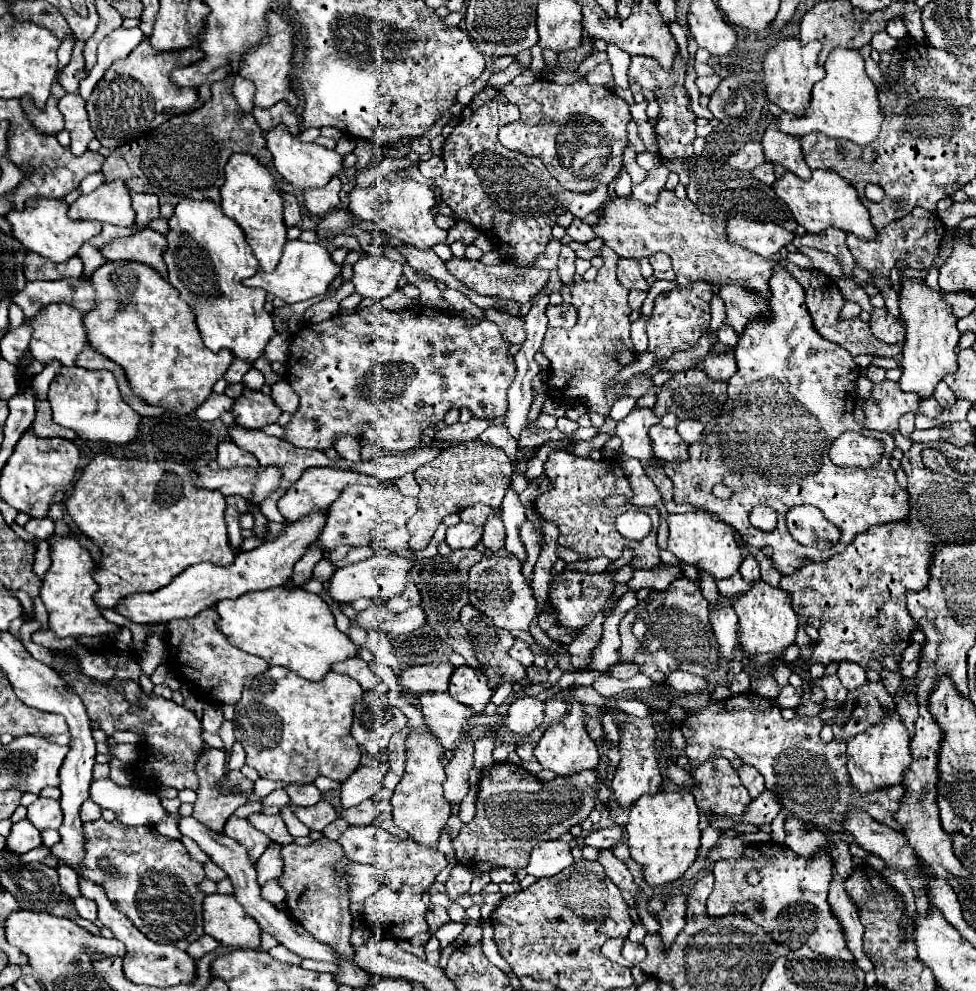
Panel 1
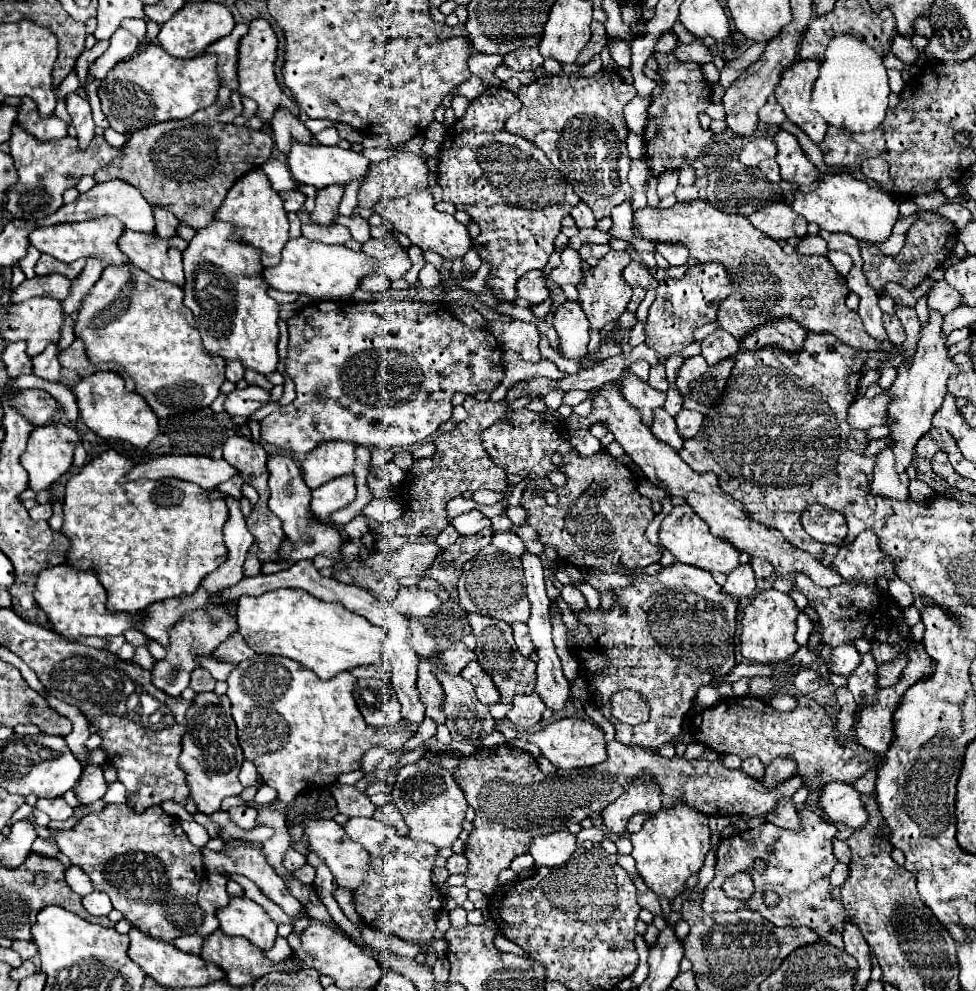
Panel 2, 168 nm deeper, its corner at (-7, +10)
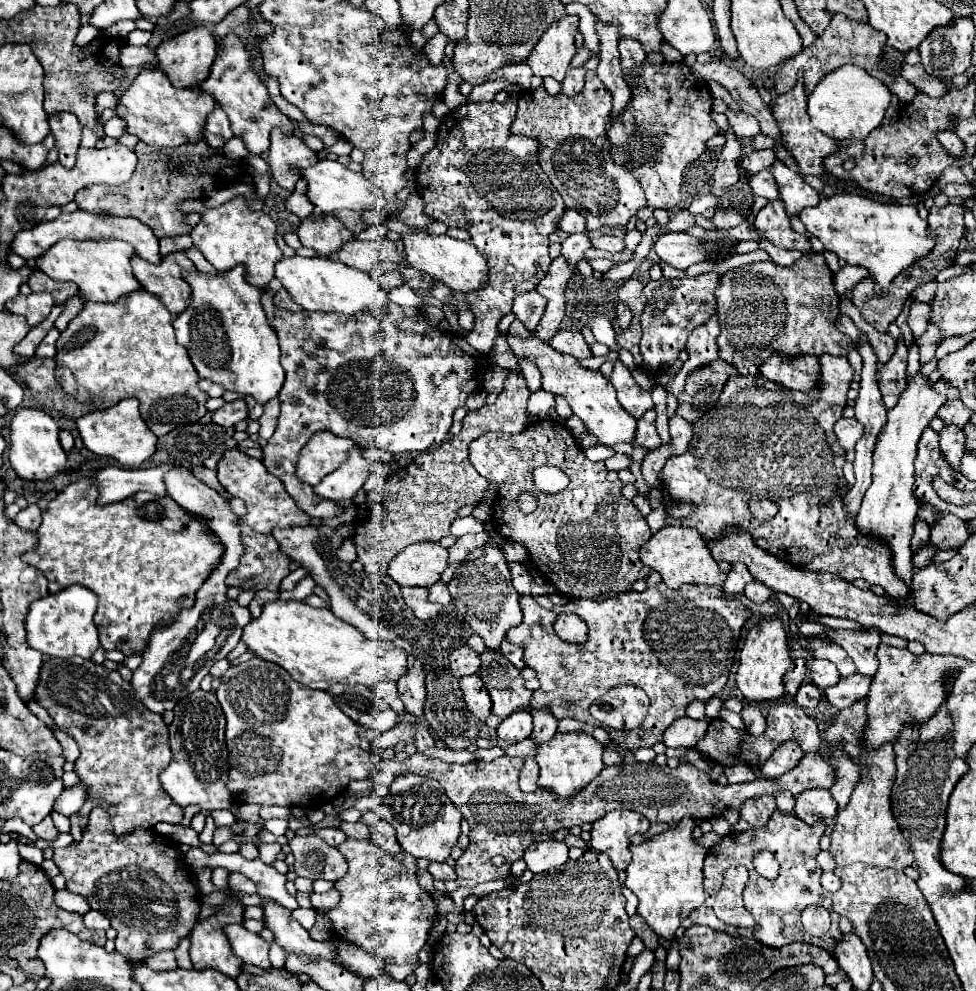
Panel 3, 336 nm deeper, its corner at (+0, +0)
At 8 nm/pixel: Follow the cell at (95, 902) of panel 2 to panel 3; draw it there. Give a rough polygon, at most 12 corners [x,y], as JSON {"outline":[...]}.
{"outline":[[89,910],[83,920],[87,928],[107,930],[109,920]]}

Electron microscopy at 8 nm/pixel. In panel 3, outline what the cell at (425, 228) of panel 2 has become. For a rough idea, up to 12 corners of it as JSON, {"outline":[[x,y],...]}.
{"outline":[[405,234],[405,260],[455,292],[487,284],[485,256],[451,236]]}

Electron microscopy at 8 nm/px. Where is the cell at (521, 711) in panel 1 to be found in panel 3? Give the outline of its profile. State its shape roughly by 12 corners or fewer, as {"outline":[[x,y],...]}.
{"outline":[[529,710],[513,712],[497,736],[509,744],[525,740],[533,730]]}

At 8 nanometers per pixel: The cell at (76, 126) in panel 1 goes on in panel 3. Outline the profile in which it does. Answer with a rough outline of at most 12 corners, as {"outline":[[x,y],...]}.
{"outline":[[69,112],[49,116],[59,162],[71,168],[81,126]]}

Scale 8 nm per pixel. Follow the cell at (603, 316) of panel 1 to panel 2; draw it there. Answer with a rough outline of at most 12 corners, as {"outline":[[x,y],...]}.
{"outline":[[610,250],[576,286],[590,330],[616,322],[632,298],[622,270]]}

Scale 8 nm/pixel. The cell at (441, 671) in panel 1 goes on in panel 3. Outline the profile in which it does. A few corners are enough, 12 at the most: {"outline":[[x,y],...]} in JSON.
{"outline":[[471,646],[451,652],[453,676],[477,674],[481,658]]}

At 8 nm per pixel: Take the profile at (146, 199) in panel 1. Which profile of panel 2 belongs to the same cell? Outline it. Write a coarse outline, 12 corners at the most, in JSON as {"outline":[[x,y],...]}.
{"outline":[[154,206],[156,234],[170,238],[176,234],[178,218]]}

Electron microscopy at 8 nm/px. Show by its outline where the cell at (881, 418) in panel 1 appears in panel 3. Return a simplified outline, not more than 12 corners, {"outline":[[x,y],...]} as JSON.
{"outline":[[841,418],[835,436],[841,448],[851,450],[863,436],[855,418]]}

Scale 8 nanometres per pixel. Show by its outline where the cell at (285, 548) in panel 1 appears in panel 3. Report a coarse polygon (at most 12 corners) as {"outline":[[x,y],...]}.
{"outline":[[363,448],[327,474],[315,492],[337,504],[365,484],[371,462]]}

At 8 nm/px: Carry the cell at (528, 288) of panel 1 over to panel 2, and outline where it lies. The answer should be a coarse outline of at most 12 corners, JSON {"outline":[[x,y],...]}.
{"outline":[[530,270],[516,284],[517,296],[532,306],[548,298],[542,270]]}

